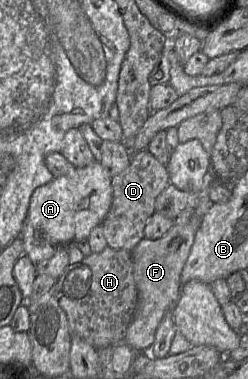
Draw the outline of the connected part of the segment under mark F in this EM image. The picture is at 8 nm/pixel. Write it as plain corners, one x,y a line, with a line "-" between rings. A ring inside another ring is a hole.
206,184
198,196
199,198
197,206
186,225
173,225
163,237
157,240
148,240
143,237
143,239
130,251
133,263
133,275
138,292
138,301
133,313
132,320
126,330
124,341
139,352
150,352
150,348
154,343
156,330
168,310
173,310
174,317
174,306
177,302
181,289
180,276
182,269
189,256
195,239
195,234
202,222
202,219
210,207
213,205
213,202
209,198

